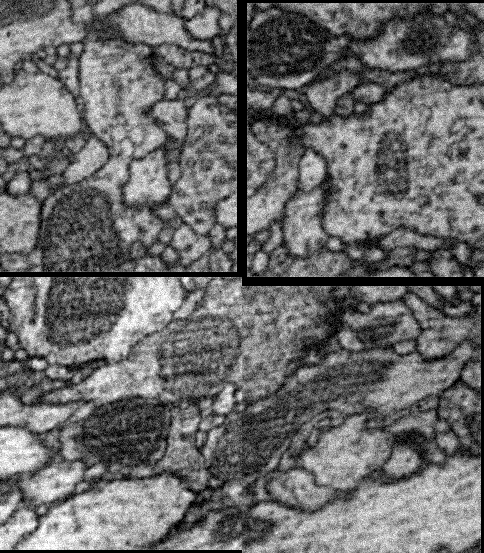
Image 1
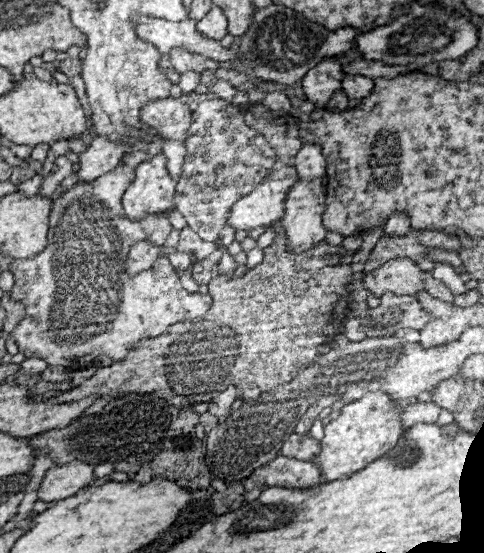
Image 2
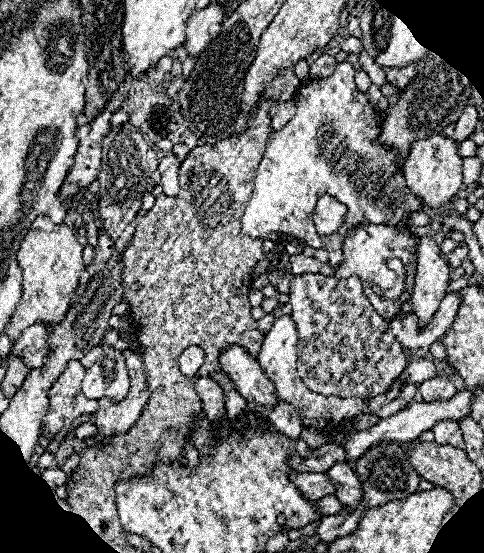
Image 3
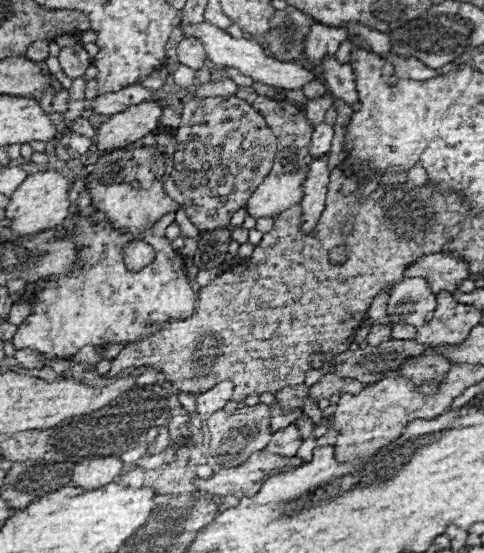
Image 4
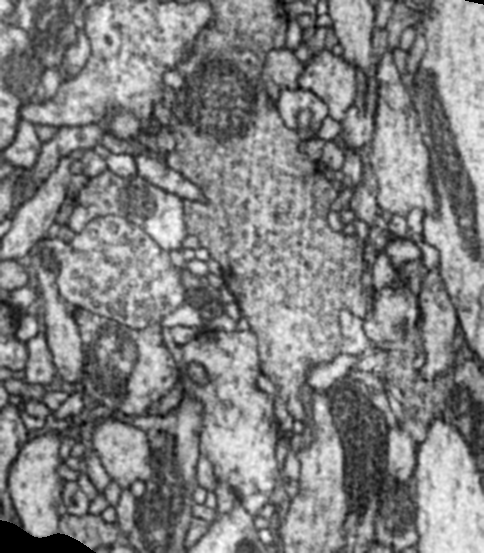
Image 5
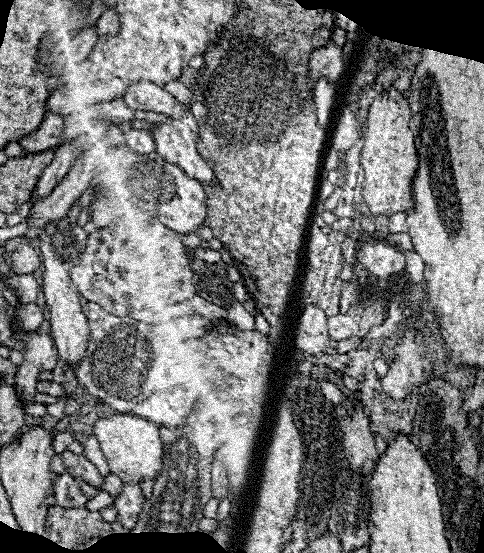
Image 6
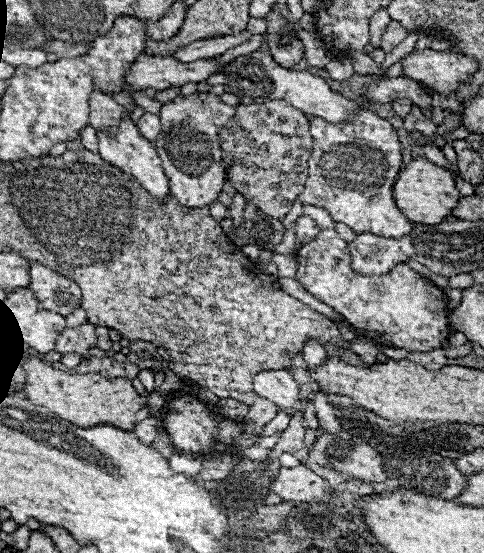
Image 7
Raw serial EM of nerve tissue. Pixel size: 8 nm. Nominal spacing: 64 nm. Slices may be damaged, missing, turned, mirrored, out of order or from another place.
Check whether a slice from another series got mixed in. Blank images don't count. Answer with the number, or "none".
none

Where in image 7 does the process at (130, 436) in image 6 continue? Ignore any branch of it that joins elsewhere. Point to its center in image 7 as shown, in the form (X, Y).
(425, 194)

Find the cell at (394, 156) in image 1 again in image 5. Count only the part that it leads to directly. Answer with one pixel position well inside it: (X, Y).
(133, 42)

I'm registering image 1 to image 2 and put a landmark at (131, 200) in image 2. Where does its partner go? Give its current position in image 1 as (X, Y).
(125, 195)

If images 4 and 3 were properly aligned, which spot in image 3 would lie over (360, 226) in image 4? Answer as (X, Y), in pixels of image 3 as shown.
(198, 397)

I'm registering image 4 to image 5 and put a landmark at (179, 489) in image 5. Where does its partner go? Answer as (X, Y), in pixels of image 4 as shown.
(21, 261)

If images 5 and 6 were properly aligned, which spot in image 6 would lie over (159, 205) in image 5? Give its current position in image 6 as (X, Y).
(179, 192)

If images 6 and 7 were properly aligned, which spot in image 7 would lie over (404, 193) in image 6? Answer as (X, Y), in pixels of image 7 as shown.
(116, 426)

